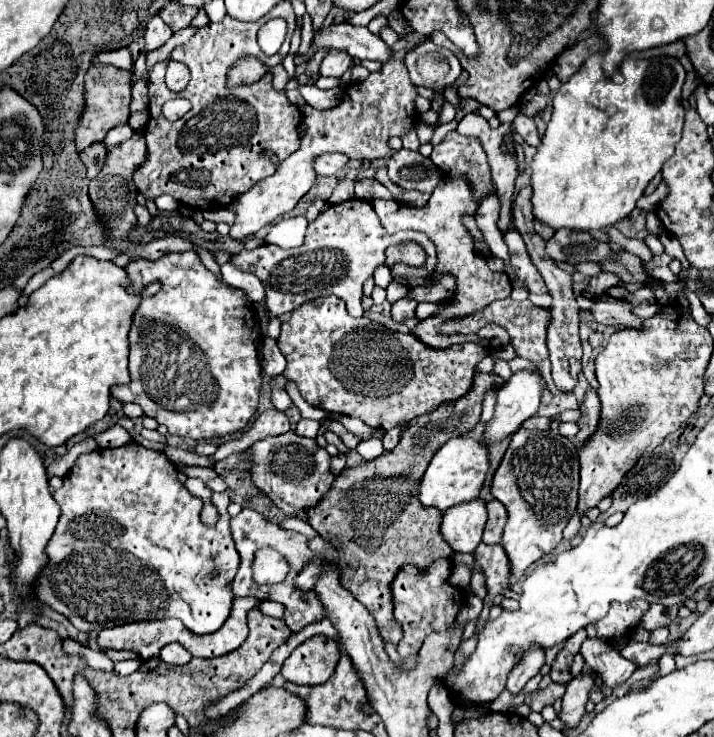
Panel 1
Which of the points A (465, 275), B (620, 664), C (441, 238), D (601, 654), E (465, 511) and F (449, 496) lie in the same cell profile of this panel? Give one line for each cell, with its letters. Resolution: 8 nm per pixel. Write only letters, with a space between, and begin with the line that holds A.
A C
B D
E
F

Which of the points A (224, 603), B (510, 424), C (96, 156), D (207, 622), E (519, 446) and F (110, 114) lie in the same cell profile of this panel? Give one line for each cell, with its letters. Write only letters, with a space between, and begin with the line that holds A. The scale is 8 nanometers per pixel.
A D
B
C
E
F

